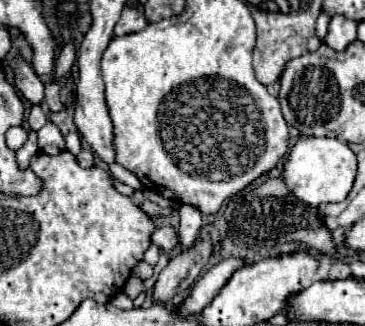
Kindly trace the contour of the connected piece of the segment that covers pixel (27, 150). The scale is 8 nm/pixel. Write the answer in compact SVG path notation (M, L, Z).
M29 132L29 140L17 150L17 166L19 170L27 170L31 158L37 154L37 132Z

